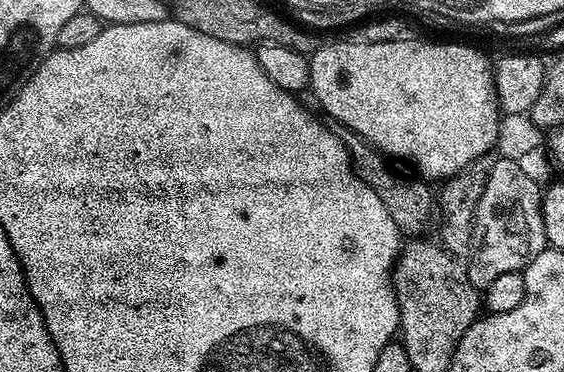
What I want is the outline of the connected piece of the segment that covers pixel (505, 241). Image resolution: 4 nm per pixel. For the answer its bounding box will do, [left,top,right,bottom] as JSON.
[467,158,548,289]

